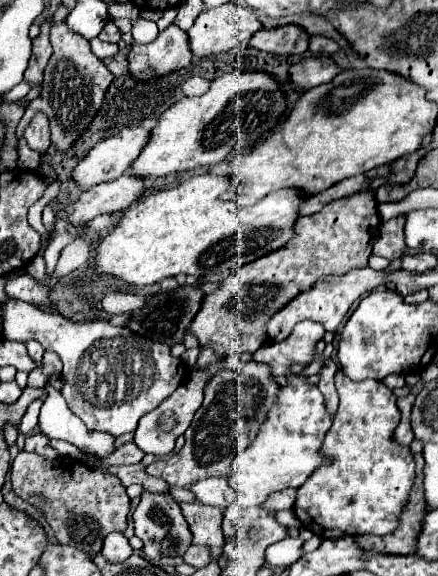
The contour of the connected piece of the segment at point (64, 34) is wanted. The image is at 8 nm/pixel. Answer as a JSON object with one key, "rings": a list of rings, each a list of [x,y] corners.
{"rings":[[[64,22],[58,24],[58,26],[52,24],[50,42],[52,42],[54,54],[52,54],[52,58],[50,58],[50,62],[48,62],[48,66],[44,70],[42,94],[28,104],[22,120],[18,122],[16,138],[20,140],[24,136],[24,130],[26,130],[28,122],[32,120],[34,114],[44,112],[48,116],[48,120],[50,120],[52,144],[60,152],[66,152],[66,150],[70,150],[76,144],[76,140],[92,124],[96,112],[100,110],[100,106],[104,102],[108,86],[114,80],[114,74],[106,68],[106,64],[98,56],[92,54],[90,42],[84,36],[68,30]]]}

